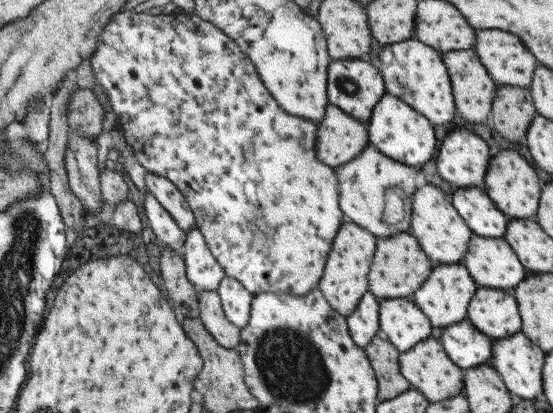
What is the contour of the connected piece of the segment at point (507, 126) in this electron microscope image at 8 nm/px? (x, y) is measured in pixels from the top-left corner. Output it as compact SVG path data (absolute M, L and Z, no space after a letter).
M499 86L488 126L493 126L507 140L523 141L535 113L530 87Z

